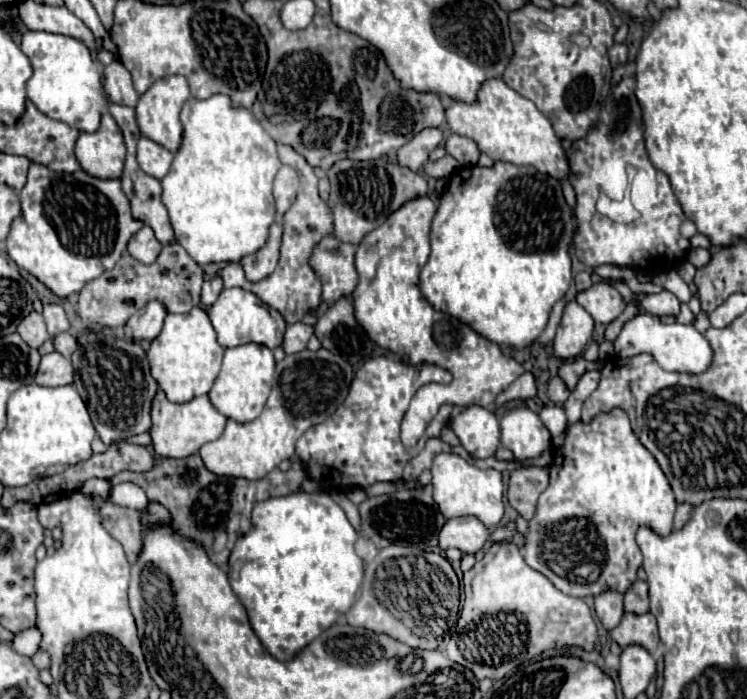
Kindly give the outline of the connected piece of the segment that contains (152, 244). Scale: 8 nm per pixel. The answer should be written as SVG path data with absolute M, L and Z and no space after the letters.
M148 226L138 230L128 242L128 254L140 260L142 264L152 264L158 258L160 250L162 250L162 244L156 240L152 228Z

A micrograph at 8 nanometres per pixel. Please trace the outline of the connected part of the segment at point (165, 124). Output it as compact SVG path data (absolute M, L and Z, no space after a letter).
M168 76L156 80L138 100L136 104L136 122L140 128L140 134L154 140L156 144L168 148L170 152L176 152L182 142L182 124L180 124L180 110L184 102L190 98L190 88L184 76Z

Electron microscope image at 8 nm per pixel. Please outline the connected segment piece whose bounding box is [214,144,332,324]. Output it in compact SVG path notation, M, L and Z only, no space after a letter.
M278 144L278 156L280 156L282 164L292 166L298 172L300 192L298 192L296 202L290 206L290 210L282 216L284 236L282 236L282 248L280 248L280 262L278 262L276 270L260 282L248 282L242 274L240 264L234 262L234 264L228 264L226 268L222 268L214 276L224 278L224 288L240 286L240 288L246 288L246 290L254 292L262 302L266 302L270 308L278 310L288 324L294 324L294 322L300 322L306 312L316 310L320 300L322 300L320 298L322 286L320 286L318 276L310 268L308 258L312 254L312 248L322 240L322 236L332 232L332 214L328 210L328 204L318 196L318 178L316 178L312 166L304 160L304 156L300 156L294 148L288 148L284 144Z

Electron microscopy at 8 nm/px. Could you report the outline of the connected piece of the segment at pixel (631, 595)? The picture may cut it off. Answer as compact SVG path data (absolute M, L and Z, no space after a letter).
M636 580L624 594L624 610L634 614L648 612L648 584L644 580Z

